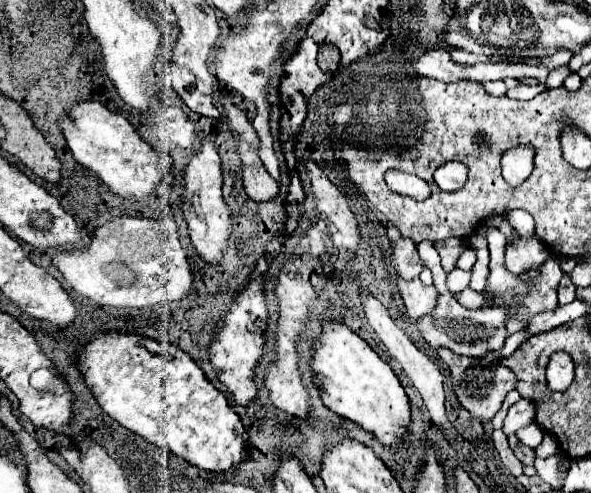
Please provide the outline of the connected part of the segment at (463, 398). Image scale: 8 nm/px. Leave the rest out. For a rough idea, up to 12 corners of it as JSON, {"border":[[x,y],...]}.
{"border":[[441,353],[461,407],[491,421],[515,385],[511,369]]}

